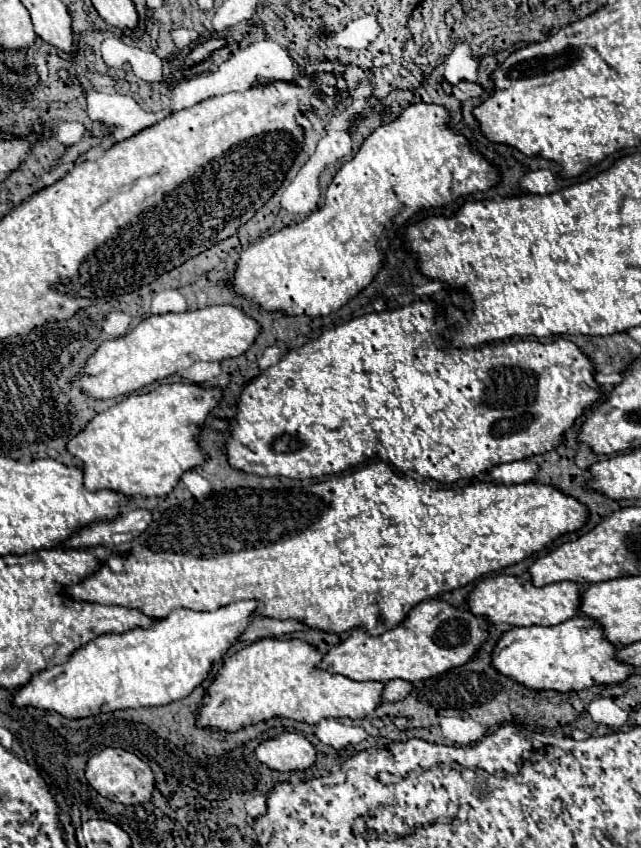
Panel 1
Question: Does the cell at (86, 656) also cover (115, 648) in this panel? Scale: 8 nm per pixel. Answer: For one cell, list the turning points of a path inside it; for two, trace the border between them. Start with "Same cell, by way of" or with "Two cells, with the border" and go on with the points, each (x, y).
Same cell, by way of (101, 656)

